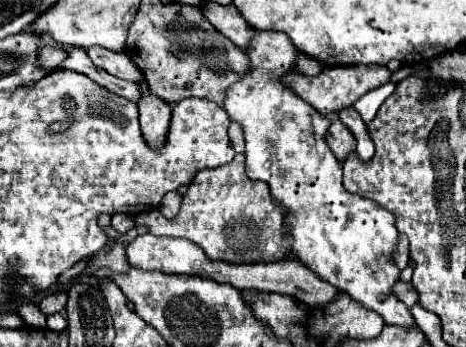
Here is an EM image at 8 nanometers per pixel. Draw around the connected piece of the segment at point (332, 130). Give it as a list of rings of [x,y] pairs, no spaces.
[[[336,116],[332,118],[330,128],[326,132],[326,144],[336,154],[338,160],[344,160],[348,156],[348,152],[352,152],[356,148],[356,140],[354,140],[352,132]]]

